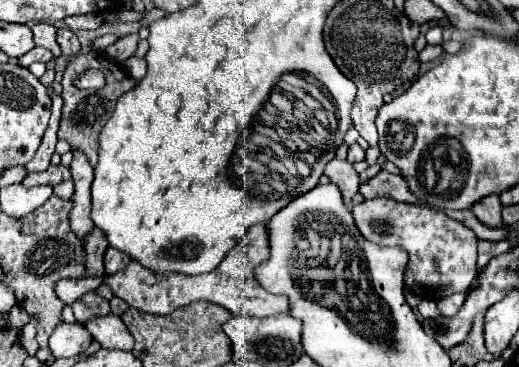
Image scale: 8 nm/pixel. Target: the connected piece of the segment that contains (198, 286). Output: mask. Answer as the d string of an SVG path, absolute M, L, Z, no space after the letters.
M258 223L250 227L250 231L236 243L236 247L226 253L222 263L202 275L184 275L184 273L154 273L148 267L140 265L138 261L132 261L126 265L124 271L112 273L104 277L104 283L108 283L116 297L124 299L130 307L136 307L140 311L152 313L152 315L168 315L180 307L190 305L192 301L212 301L216 305L222 305L232 311L232 315L254 315L254 317L268 317L274 313L286 313L290 309L286 295L274 295L266 291L252 269L262 265L270 257L270 243L268 243L268 225Z

